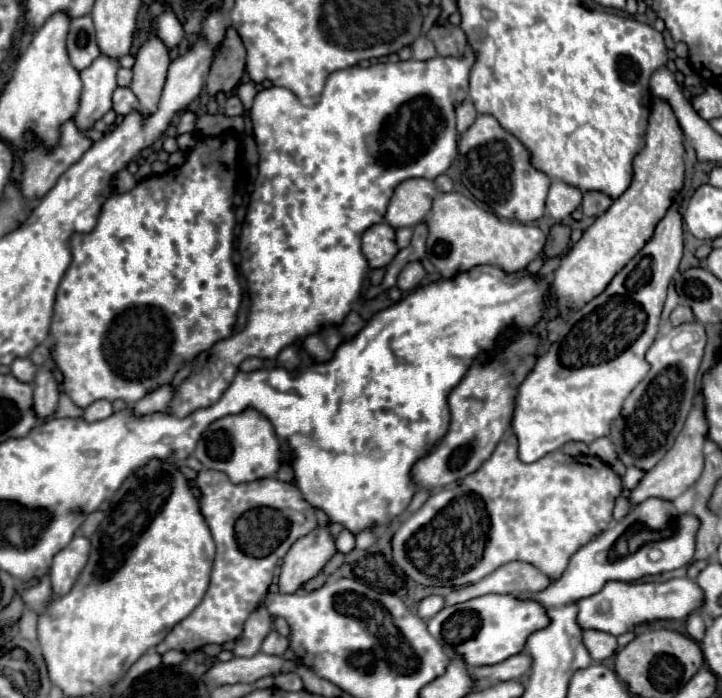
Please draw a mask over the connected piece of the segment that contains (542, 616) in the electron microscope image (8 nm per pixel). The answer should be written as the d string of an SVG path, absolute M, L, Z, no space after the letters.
M483 595L465 603L457 603L441 609L429 621L429 633L441 643L447 653L465 657L471 667L495 665L511 655L523 651L531 633L545 629L551 623L547 609L533 599L521 599L519 595Z

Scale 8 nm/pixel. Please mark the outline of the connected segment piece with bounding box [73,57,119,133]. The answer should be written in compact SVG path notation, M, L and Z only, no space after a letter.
M99 57L95 59L95 63L91 63L91 67L79 73L83 81L83 95L81 107L73 123L81 133L89 131L95 125L95 121L99 121L111 109L111 95L117 89L117 69L117 61Z

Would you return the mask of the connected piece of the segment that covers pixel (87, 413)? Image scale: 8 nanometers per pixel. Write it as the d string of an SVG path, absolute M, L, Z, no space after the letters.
M95 401L83 411L83 419L85 421L101 421L101 419L107 419L111 413L113 413L113 407L109 401Z

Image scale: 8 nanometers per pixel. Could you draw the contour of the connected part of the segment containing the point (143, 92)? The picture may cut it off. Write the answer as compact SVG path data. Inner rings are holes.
M151 37L139 49L137 61L133 65L131 91L137 97L139 113L143 115L155 113L165 85L167 67L169 67L169 49L157 37Z

